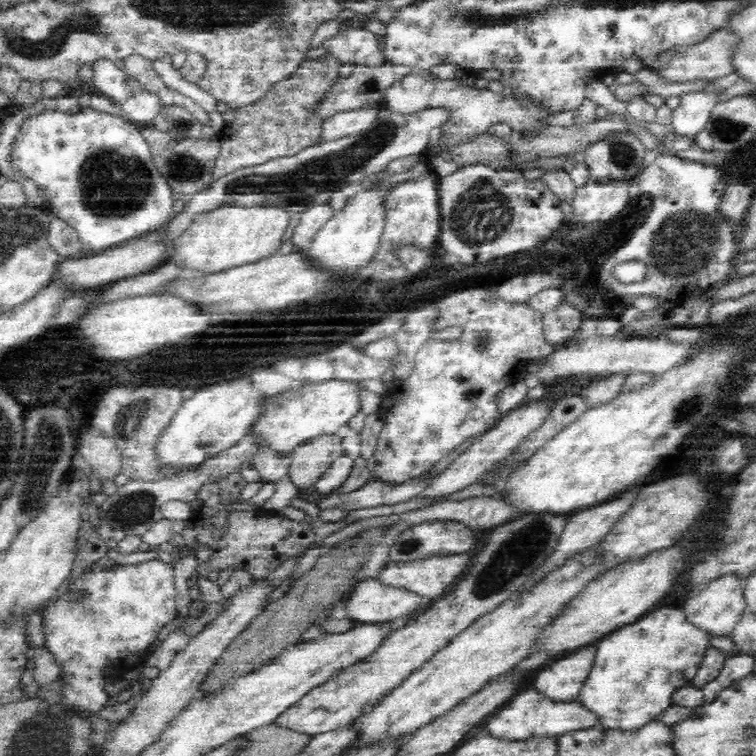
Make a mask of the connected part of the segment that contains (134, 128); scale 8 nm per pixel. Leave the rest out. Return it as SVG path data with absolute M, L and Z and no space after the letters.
M86 107L76 114L46 111L28 126L17 140L13 157L18 168L46 191L50 208L78 233L81 255L102 252L134 237L164 228L173 216L172 190L152 162L148 143L138 132L138 124L124 117Z

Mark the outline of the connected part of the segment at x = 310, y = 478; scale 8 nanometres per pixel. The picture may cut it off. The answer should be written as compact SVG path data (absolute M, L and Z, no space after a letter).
M341 434L322 436L321 439L314 439L298 448L291 456L287 474L288 481L298 492L309 493L312 488L316 488L318 480L322 479L322 476L324 476L331 467L331 464L343 455Z

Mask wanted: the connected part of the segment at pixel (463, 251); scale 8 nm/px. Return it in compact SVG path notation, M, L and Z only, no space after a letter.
M484 162L462 165L446 176L438 176L436 188L441 222L437 240L444 249L457 255L463 263L486 262L543 246L562 224L562 209L559 205L561 198L544 185L540 185L540 181L527 181L516 170L495 169Z

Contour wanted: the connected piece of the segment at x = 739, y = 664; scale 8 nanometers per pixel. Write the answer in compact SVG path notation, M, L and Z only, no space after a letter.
M735 653L728 654L722 660L722 666L714 680L706 683L700 689L704 693L705 701L713 700L716 692L732 685L734 681L744 678L752 670L752 657L750 655Z

